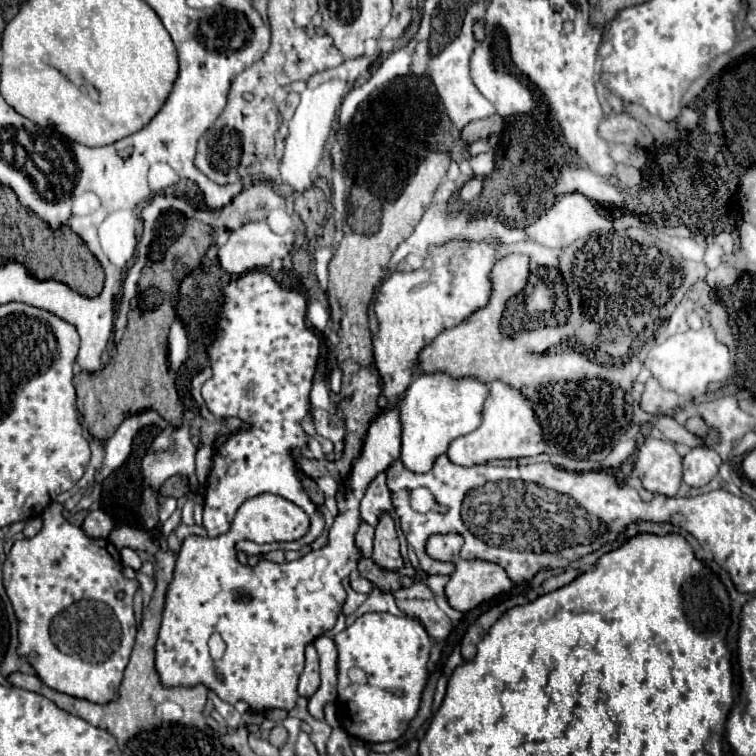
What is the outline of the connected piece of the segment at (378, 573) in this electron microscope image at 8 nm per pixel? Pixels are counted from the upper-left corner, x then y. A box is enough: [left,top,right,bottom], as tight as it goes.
[358,558,414,592]

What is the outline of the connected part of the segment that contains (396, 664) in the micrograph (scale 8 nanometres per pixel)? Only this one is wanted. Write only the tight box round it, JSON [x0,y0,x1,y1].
[334,614,430,742]

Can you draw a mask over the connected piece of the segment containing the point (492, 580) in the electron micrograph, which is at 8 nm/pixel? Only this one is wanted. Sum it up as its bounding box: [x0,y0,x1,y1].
[446,560,512,612]

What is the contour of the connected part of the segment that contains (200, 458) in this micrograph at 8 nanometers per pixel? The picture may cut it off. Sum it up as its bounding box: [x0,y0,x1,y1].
[196,446,212,486]

